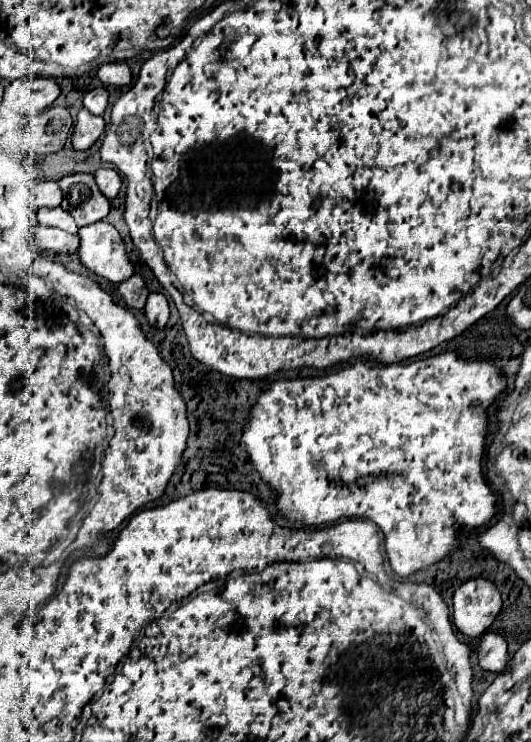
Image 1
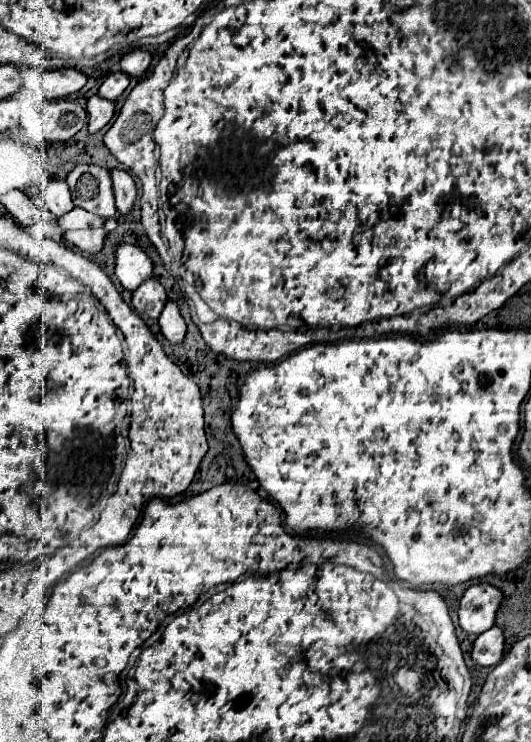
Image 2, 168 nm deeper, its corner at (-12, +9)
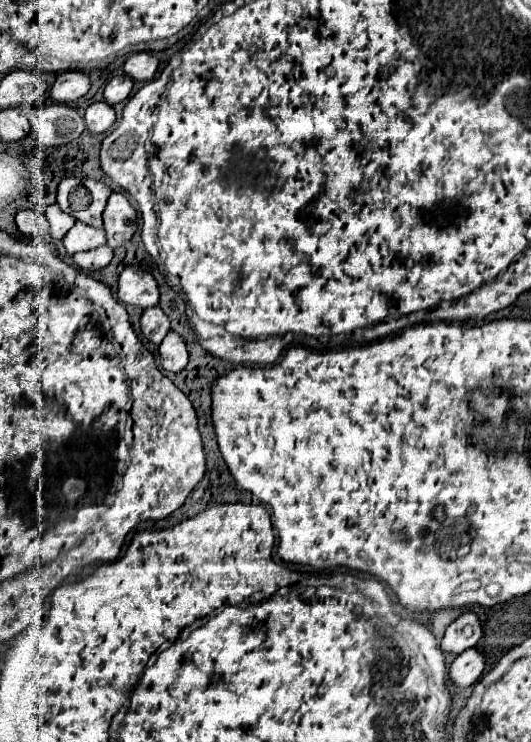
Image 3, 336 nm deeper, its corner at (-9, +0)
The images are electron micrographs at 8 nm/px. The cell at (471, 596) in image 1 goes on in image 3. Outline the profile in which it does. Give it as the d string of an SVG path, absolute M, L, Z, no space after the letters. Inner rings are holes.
M463 613L459 619L455 619L447 627L447 631L445 631L439 647L445 653L459 655L465 649L475 647L475 643L481 639L481 635L483 635L483 631L481 631L477 615L475 613Z

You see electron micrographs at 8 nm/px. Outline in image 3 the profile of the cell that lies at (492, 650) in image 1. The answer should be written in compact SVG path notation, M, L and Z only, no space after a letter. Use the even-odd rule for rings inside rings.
M467 649L465 653L457 655L455 661L449 665L449 679L457 687L473 685L485 669L485 659L477 649Z

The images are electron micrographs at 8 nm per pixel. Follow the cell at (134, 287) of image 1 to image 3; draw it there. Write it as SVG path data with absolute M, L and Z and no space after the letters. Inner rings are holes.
M161 307L157 309L147 309L143 311L143 317L141 317L141 331L143 331L143 337L149 339L151 343L155 345L161 345L161 341L165 339L165 335L169 333L169 317L161 311Z

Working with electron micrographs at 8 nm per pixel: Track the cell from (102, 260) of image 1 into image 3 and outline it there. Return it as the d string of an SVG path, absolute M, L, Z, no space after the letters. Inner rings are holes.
M131 265L131 267L125 267L125 271L119 275L117 297L125 305L149 309L159 303L159 287L151 273Z

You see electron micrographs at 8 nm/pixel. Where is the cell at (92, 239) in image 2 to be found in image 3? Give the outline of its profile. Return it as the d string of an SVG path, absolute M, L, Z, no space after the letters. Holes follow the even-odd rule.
M103 245L103 249L93 249L89 253L73 255L73 261L83 271L99 271L109 265L111 257L113 257L113 249L109 249L109 245Z

